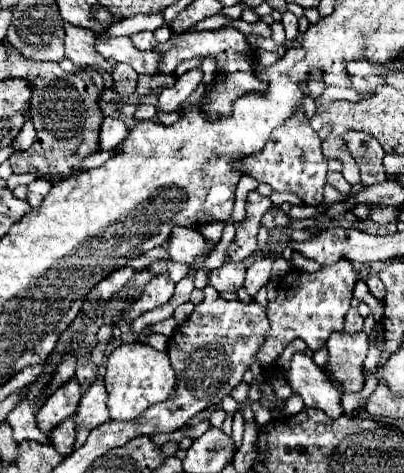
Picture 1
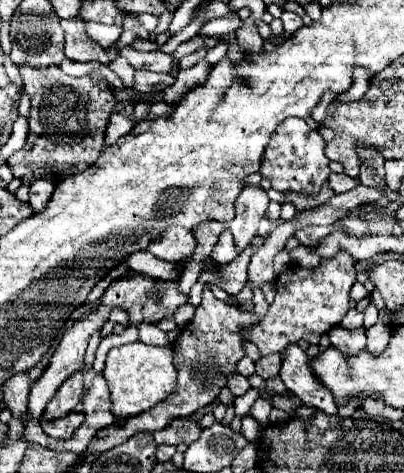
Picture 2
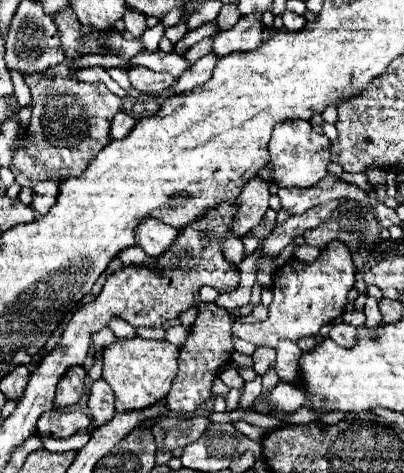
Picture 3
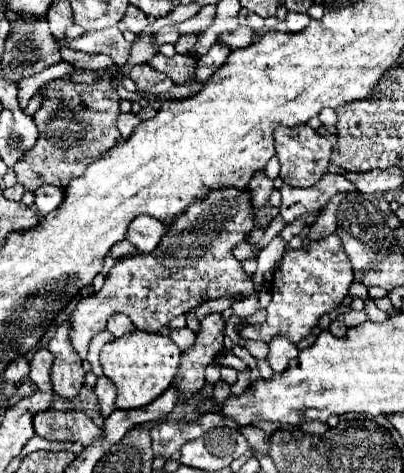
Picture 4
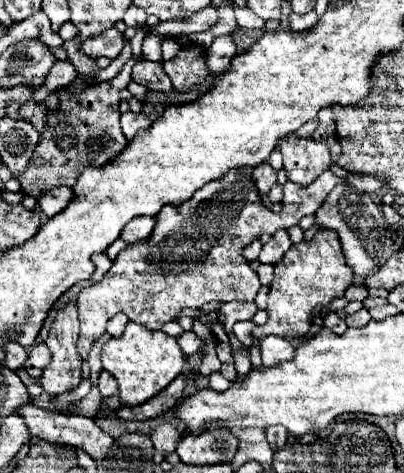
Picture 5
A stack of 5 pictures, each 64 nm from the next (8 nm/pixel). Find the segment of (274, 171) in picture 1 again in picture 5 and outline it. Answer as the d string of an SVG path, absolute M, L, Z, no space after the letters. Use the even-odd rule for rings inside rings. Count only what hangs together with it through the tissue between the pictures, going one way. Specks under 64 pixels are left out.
M286 134L278 142L280 152L284 156L284 170L286 178L298 186L308 186L312 184L324 170L330 168L330 150L326 142L318 142L312 136L298 136L298 134Z

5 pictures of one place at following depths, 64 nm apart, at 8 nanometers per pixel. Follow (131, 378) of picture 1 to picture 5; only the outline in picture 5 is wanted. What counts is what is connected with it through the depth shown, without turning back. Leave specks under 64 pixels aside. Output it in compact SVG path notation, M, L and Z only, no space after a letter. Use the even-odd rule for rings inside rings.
M128 322L120 338L110 338L100 354L102 366L118 382L120 404L138 406L162 392L184 368L184 352L176 344L176 338L166 336L164 332L150 332L140 324Z

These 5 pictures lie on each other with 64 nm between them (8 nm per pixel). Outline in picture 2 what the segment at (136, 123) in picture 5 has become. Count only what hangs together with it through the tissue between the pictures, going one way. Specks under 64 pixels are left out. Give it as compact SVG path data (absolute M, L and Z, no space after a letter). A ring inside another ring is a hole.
M112 114L110 116L110 122L108 122L108 128L106 128L106 136L104 136L104 144L106 146L112 146L116 144L116 140L120 140L122 136L126 136L130 130L132 130L132 120L128 120L126 116L122 114Z

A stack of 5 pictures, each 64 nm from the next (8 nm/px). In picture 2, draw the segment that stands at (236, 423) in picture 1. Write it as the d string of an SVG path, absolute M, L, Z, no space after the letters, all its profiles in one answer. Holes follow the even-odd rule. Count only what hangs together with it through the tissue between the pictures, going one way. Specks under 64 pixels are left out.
M250 388L246 394L235 398L235 417L230 424L231 428L236 432L241 432L242 418L249 413L253 403L259 397L258 391L254 388Z

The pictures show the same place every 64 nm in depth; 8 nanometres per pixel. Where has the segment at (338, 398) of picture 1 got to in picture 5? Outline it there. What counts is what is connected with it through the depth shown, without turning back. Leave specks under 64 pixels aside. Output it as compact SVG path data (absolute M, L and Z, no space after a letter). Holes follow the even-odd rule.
M268 336L268 338L260 340L260 354L262 354L264 366L272 368L276 364L292 360L294 358L294 346L280 336Z

